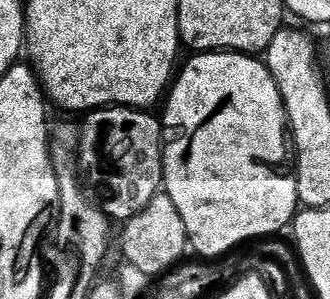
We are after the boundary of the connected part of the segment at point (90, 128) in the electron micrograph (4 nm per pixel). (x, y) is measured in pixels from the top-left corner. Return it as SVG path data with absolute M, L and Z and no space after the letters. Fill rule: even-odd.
M103 106L88 111L84 115L85 123L81 126L81 139L75 142L75 166L79 178L89 186L97 189L102 198L103 209L110 219L124 220L135 216L143 208L147 208L147 200L151 200L162 189L161 180L161 120L160 117L145 108L132 106Z

